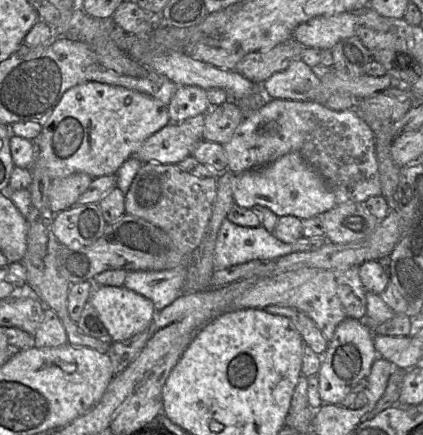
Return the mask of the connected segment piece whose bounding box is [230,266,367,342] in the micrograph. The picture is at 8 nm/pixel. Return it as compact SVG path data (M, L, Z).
M359 267L346 269L300 268L259 280L237 297L230 309L262 308L269 305L289 306L303 311L318 326L329 342L336 327L347 318L365 322L367 301Z

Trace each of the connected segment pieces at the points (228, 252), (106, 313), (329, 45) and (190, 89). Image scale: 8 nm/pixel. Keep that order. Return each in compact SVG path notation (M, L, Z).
M226 218L216 239L214 271L252 260L270 261L293 252L292 244L282 242L263 226L239 226Z
M93 286L89 302L113 342L146 331L157 312L150 299L124 286Z
M350 12L315 17L300 24L293 38L304 47L332 49L340 40L357 35L358 17L357 13Z
M178 86L168 104L172 123L181 123L188 118L205 114L211 108L207 91L199 86Z

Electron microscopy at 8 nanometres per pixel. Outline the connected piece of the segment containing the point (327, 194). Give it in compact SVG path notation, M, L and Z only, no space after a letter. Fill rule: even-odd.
M294 152L287 153L266 166L235 174L232 190L235 204L244 208L263 206L278 217L292 215L301 220L309 219L337 204L334 192L324 179Z

